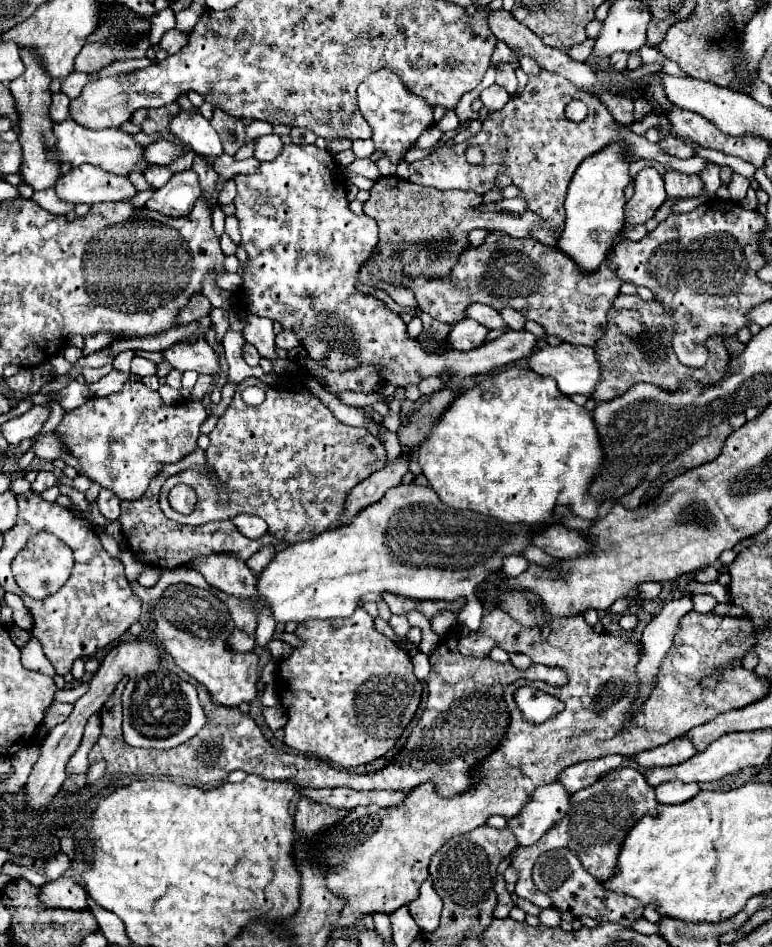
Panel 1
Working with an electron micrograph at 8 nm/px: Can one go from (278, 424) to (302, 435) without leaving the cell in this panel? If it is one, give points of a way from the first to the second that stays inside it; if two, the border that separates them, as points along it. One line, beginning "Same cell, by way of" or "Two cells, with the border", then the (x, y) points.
Same cell, by way of (276, 430), (294, 443)

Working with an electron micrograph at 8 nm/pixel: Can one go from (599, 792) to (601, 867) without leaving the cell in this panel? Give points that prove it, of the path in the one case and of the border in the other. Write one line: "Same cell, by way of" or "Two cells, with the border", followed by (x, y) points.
Same cell, by way of (615, 841)

